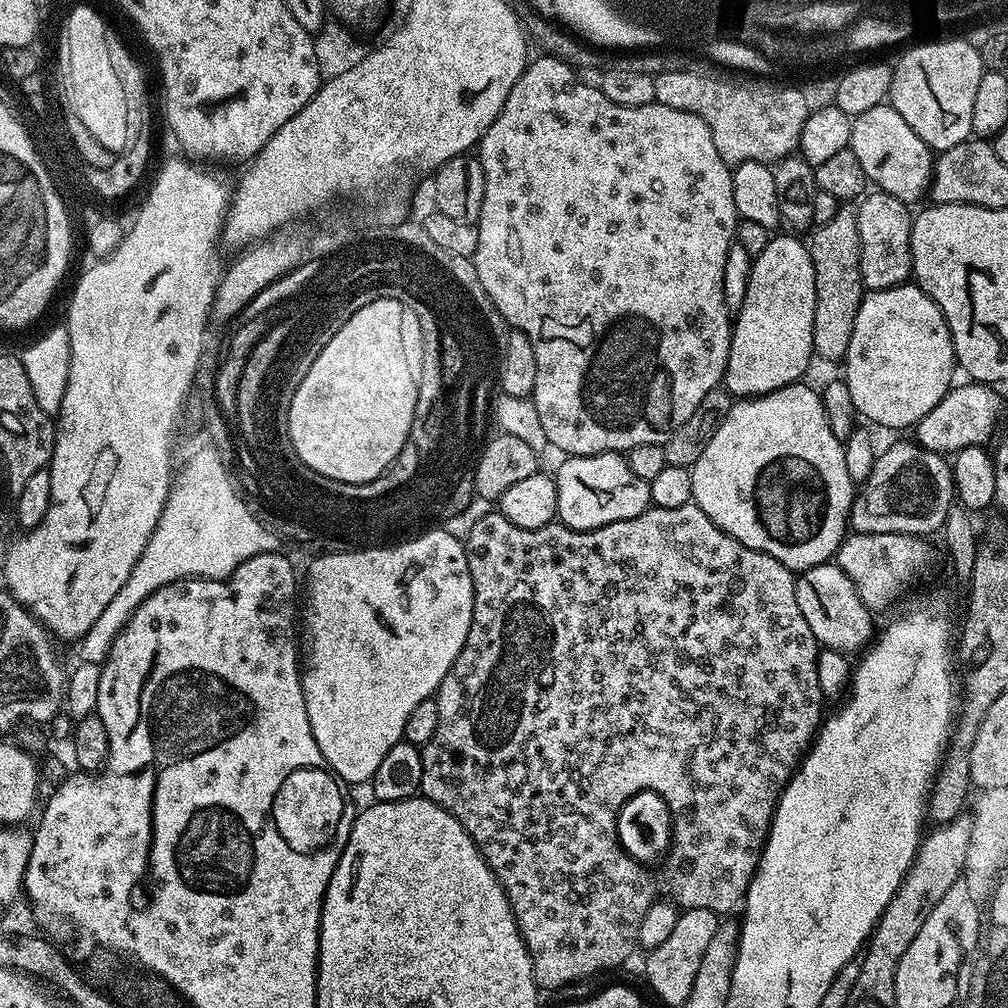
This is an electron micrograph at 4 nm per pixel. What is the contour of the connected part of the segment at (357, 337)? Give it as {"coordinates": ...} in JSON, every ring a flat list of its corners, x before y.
{"coordinates":[[378,300,362,307,326,342,322,354,314,358,314,366,302,378,302,386,294,390,288,429,298,460,310,466,310,470,340,483,365,484,385,475,404,443,409,443,418,409,412,404,412,380,408,380,408,368,404,368,400,352,399,324,398,301]]}

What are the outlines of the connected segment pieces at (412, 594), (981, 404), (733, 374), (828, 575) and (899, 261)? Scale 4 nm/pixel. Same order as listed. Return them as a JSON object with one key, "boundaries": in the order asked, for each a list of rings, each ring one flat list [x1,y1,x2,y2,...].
{"boundaries":[[[448,530,428,532,418,539,417,543,396,548,395,551,374,552,365,556,328,557,327,560,321,560,316,564,306,575,305,584,303,581,300,685,306,698,306,718,310,718,310,730,314,734,314,742,318,742,318,750,322,750,322,758,326,758,328,765,336,771,345,785,367,785,371,781,374,770,378,770,382,763,382,758,390,754,390,746,404,740,404,727,408,715,418,706,418,702,426,702,435,697,442,678,446,678,450,666,454,666,454,658,458,658,466,642,466,634,470,634,470,622,474,614,474,586,470,578,470,566,466,562,464,540,444,531]],[[975,382,949,388,942,402,915,424,915,443,941,454,955,454,972,444,987,445,1000,424,1000,396,996,391,995,387]],[[773,235,766,250,754,257,746,286,746,298,742,298,742,306,734,316,730,358,726,362,722,384,736,398,768,396,774,390,782,390,786,386,803,381,808,363,814,360,814,262,809,245,805,241,803,244,800,241,803,239,795,235,787,235]],[[835,562,819,564,799,573,796,576,796,597,798,610,802,610,802,618,806,618,810,625,817,645,845,654,859,653,869,647,874,636,874,614,862,602,854,582,850,582,850,578]],[[872,190,856,208,860,239,860,269,865,289,877,292,905,283,912,276,913,213,903,200,879,190]]]}

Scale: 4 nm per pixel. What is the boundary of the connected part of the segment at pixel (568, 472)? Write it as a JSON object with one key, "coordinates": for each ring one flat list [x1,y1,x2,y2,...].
{"coordinates":[[603,452,593,456,568,456,554,472,556,489,558,490,558,506,556,515,559,523,574,530,594,530,602,526,610,526,610,522,626,522,626,518,638,518,651,504,650,486,647,480,638,478,634,470,630,470,627,459,618,452]]}

